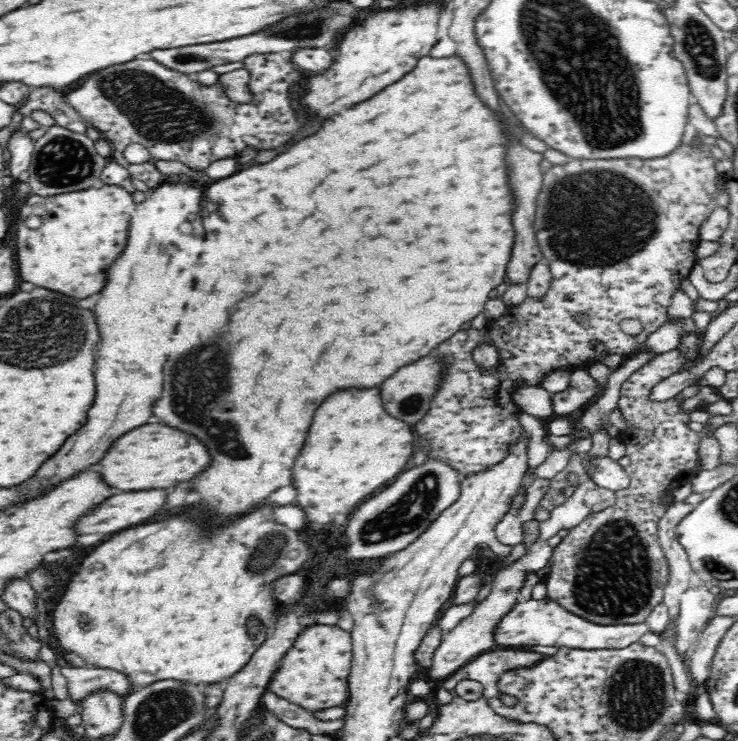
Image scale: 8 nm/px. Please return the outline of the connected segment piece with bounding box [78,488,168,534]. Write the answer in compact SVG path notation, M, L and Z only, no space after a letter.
M164 488L122 492L110 498L110 502L104 502L92 516L82 518L78 530L82 534L110 534L132 524L140 524L142 520L154 516L166 502L168 492Z

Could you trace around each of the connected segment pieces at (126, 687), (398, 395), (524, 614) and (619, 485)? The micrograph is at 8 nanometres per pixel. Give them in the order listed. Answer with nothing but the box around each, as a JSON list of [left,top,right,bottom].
[[61,666,133,700],[382,352,448,424],[492,597,650,650],[580,452,630,492]]

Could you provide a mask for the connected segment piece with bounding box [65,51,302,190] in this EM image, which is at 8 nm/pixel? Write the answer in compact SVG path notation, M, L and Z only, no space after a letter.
M288 51L271 53L252 53L241 61L250 75L250 89L254 100L250 104L232 102L219 84L204 87L196 83L191 74L170 70L154 59L134 59L120 64L105 66L93 73L84 75L72 88L66 90L68 104L83 118L88 125L98 128L100 136L110 141L112 152L109 159L123 166L134 178L145 182L148 188L156 188L163 183L166 175L160 173L154 165L128 164L124 160L124 150L130 144L141 144L150 152L152 159L182 162L190 169L202 171L214 160L226 158L234 152L240 152L246 144L268 150L284 144L284 140L292 138L296 130L302 126L302 120L296 120L296 112L292 110L292 86L298 82L300 75L289 61Z

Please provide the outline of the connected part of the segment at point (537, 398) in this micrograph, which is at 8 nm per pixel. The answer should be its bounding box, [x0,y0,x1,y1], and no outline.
[511,379,555,423]

